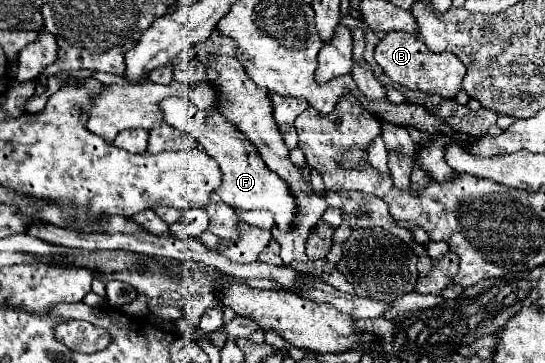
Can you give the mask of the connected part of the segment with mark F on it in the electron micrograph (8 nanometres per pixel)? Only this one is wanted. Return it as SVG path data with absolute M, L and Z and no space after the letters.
M165 98L161 102L161 112L169 126L191 134L203 146L203 150L217 160L223 172L223 182L217 188L217 194L225 204L243 210L269 210L273 212L275 224L281 230L291 230L291 222L295 218L295 198L291 196L289 186L265 166L257 148L253 148L253 144L249 144L249 140L245 140L245 136L241 136L241 132L237 132L237 128L233 128L233 124L221 116L221 112L199 110L189 100L181 98Z

